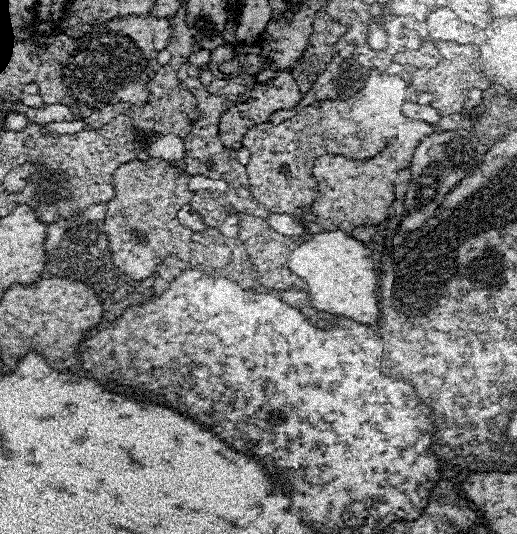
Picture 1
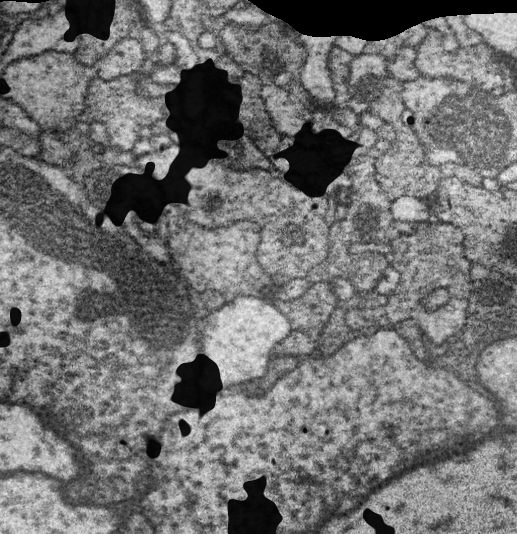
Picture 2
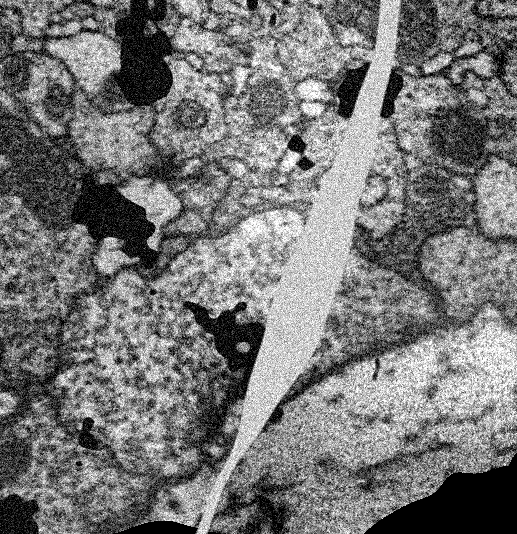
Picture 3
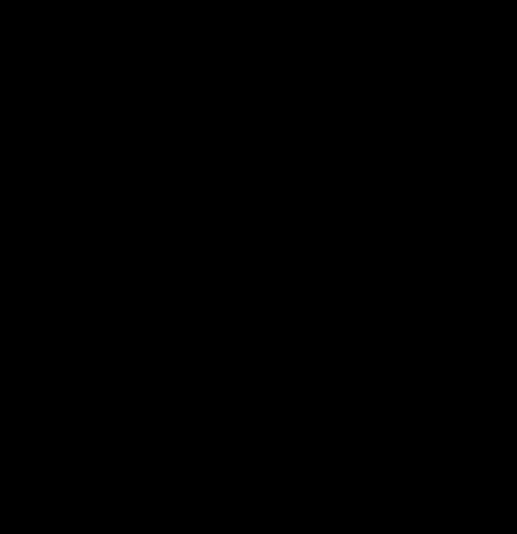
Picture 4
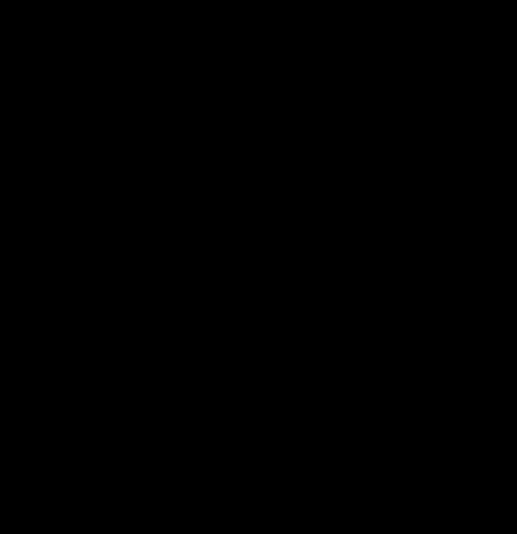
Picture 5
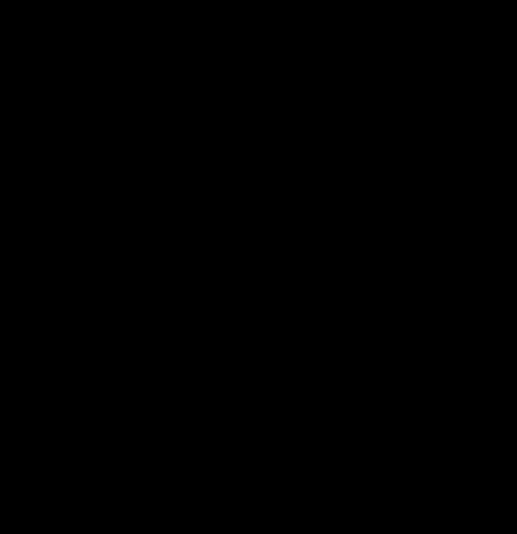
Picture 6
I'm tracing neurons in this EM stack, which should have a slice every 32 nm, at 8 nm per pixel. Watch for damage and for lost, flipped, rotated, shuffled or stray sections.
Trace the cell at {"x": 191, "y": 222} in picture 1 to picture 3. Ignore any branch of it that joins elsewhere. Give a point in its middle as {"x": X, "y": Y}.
{"x": 292, "y": 158}

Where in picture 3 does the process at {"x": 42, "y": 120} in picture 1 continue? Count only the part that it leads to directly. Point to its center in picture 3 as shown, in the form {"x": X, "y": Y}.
{"x": 441, "y": 62}

